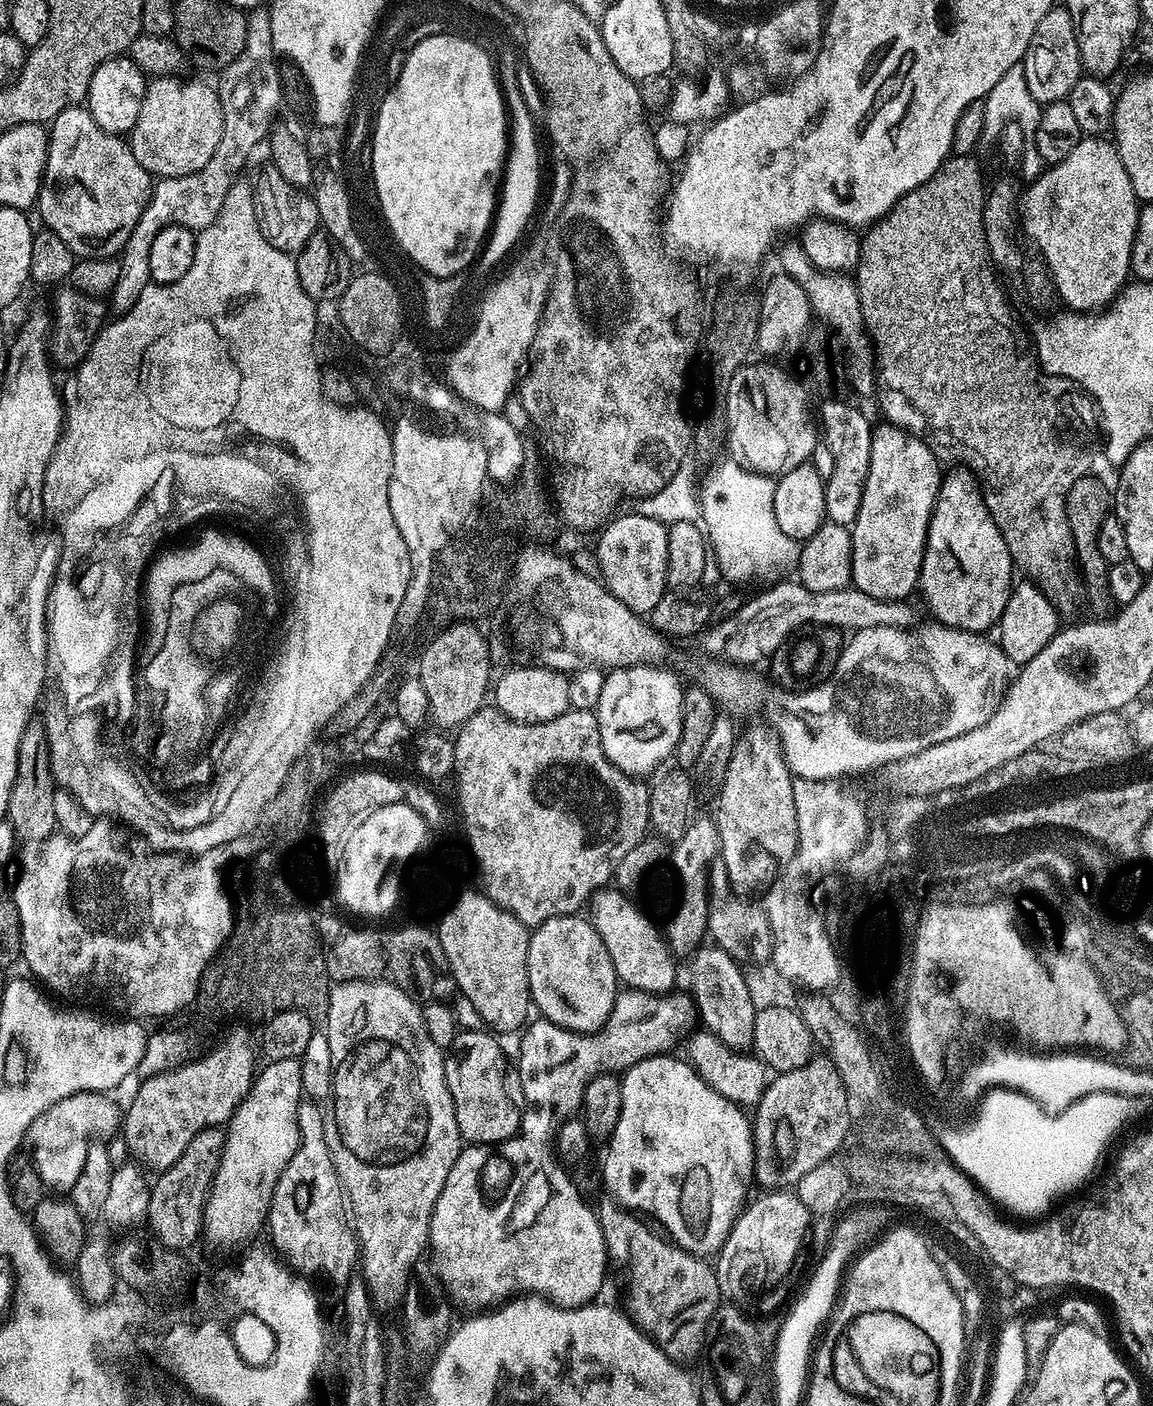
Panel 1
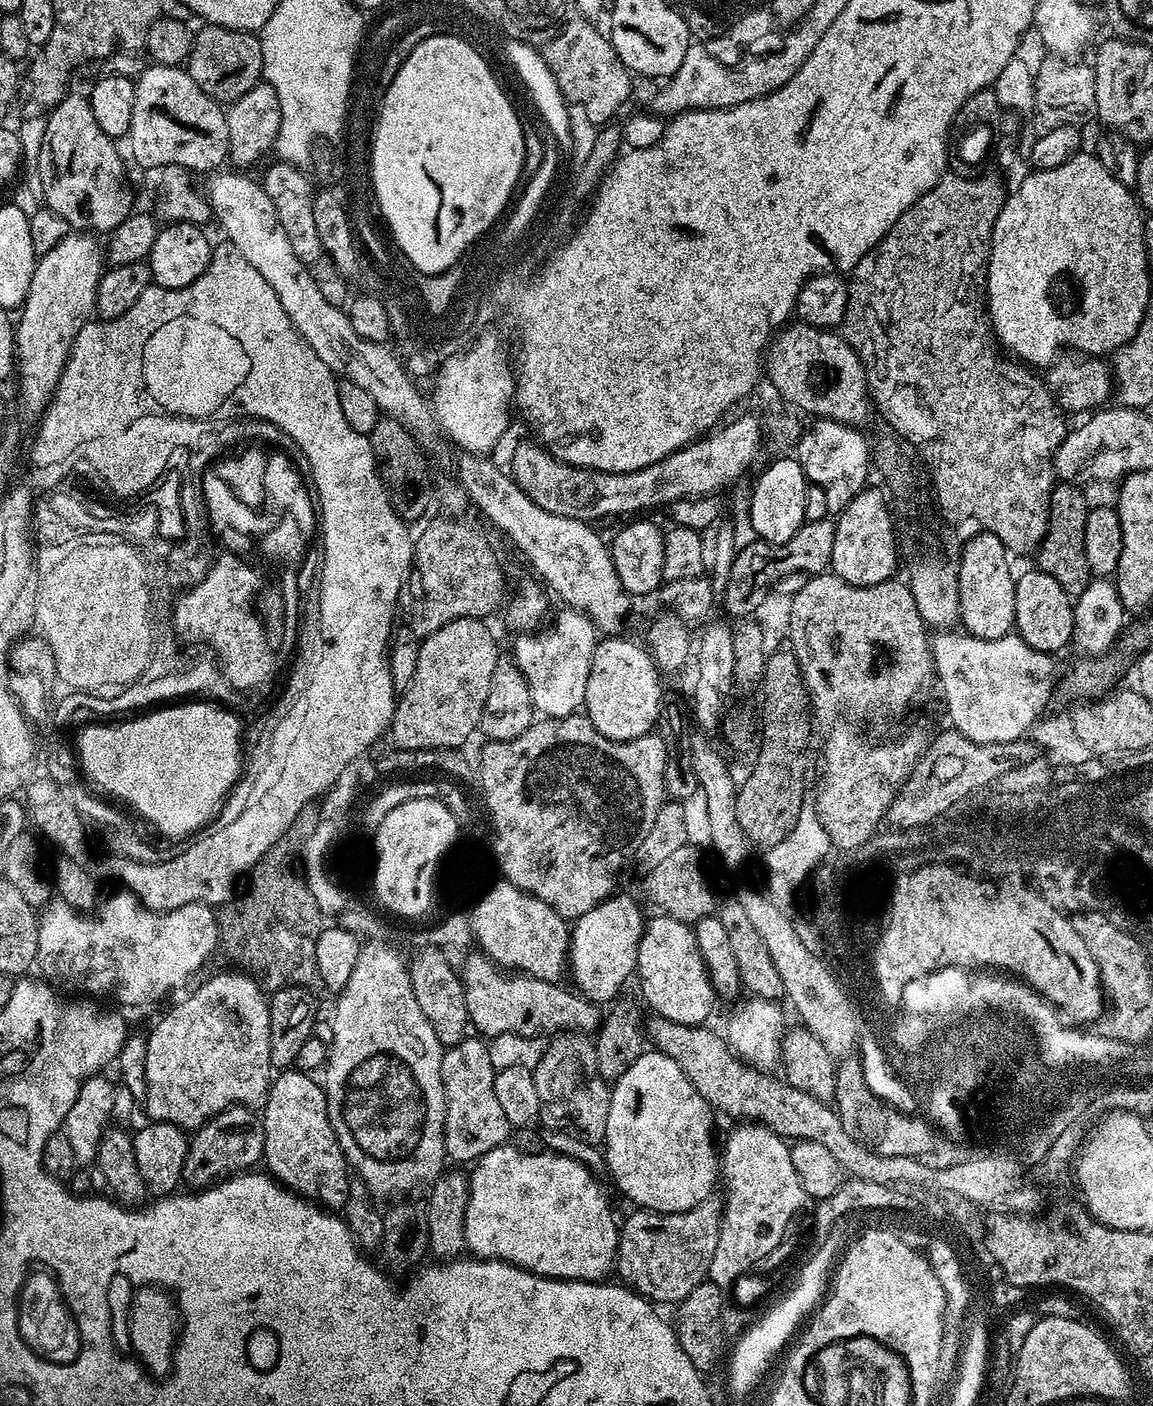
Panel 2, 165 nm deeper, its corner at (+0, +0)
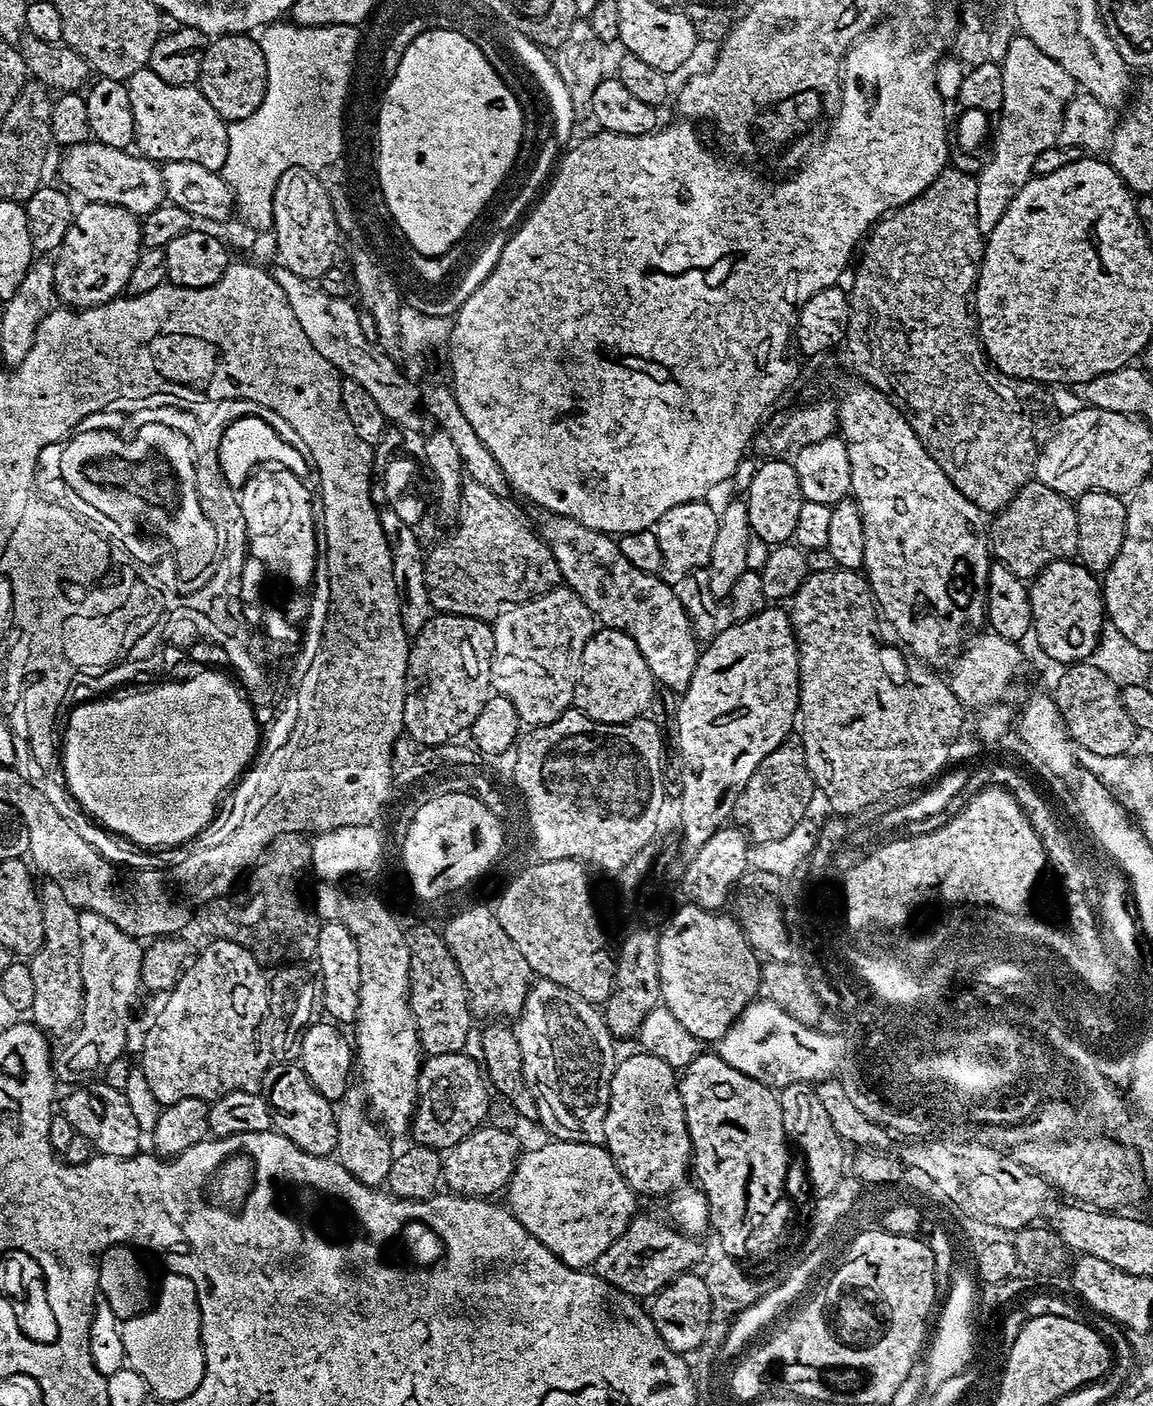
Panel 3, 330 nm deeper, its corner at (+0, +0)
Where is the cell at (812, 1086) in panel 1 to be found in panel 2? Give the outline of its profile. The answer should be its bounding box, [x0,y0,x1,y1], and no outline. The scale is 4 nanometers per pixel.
[614,1196,724,1305]

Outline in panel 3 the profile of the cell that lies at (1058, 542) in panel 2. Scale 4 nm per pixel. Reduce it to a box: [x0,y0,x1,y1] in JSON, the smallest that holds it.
[988,478,1078,582]

